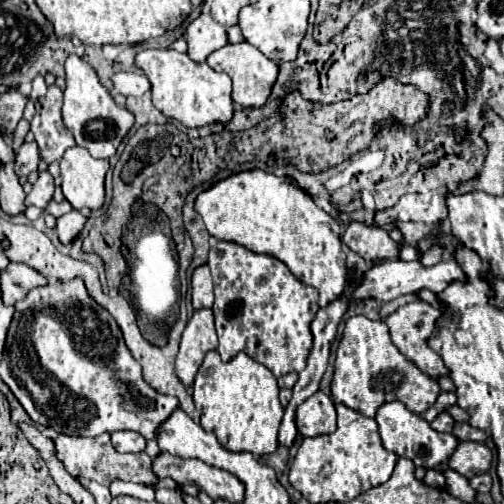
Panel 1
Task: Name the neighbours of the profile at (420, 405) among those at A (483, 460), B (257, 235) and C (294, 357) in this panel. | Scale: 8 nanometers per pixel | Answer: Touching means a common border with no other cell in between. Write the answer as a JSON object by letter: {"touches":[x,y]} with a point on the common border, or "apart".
{"A":"apart","B":"apart","C":"apart"}

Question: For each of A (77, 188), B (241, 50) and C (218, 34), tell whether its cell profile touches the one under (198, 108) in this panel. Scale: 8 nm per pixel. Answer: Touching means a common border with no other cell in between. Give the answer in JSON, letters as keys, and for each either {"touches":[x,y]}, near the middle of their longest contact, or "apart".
{"A":"apart","B":{"touches":[230,79]},"C":{"touches":[194,60]}}

